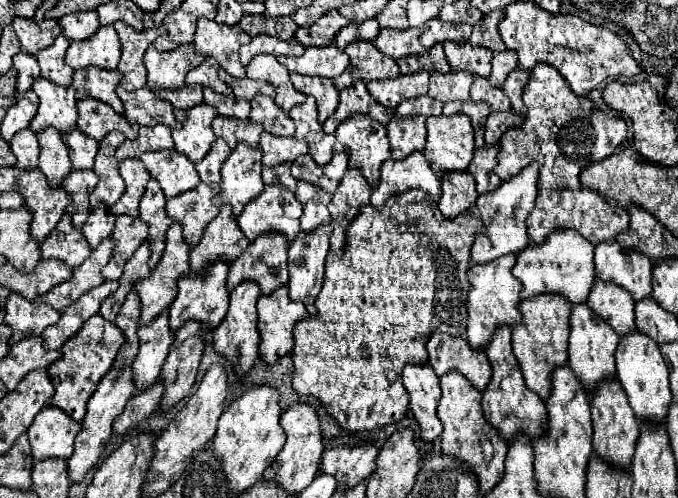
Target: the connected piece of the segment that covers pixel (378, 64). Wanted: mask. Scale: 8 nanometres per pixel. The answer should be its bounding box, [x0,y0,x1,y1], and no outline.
[333,40,399,90]

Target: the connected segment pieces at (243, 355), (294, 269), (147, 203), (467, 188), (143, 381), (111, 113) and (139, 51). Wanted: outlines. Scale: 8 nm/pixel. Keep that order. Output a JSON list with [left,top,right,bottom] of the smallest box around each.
[[213,282,261,376],[289,226,329,316],[139,178,173,268],[439,172,475,218],[133,310,175,390],[77,98,139,142],[115,22,157,92]]

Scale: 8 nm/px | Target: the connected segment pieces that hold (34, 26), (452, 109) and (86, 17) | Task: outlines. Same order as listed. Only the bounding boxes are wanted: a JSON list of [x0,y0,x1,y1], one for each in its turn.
[[13,18,61,54],[443,100,491,148],[59,10,99,40]]

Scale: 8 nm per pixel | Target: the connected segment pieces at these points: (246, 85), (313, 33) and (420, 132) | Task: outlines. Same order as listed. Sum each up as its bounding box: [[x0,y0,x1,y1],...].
[[219,68,275,100],[295,10,349,46],[385,118,425,158]]

